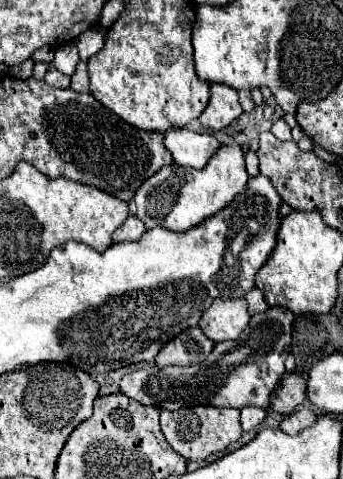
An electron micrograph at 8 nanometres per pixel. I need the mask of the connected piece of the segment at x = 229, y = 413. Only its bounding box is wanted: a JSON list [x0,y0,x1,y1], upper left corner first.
[161,406,241,460]

